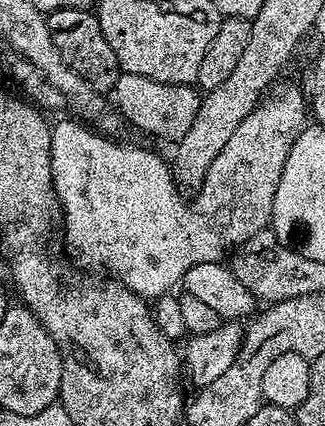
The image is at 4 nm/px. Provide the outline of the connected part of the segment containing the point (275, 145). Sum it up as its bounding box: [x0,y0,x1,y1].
[51,90,307,300]

